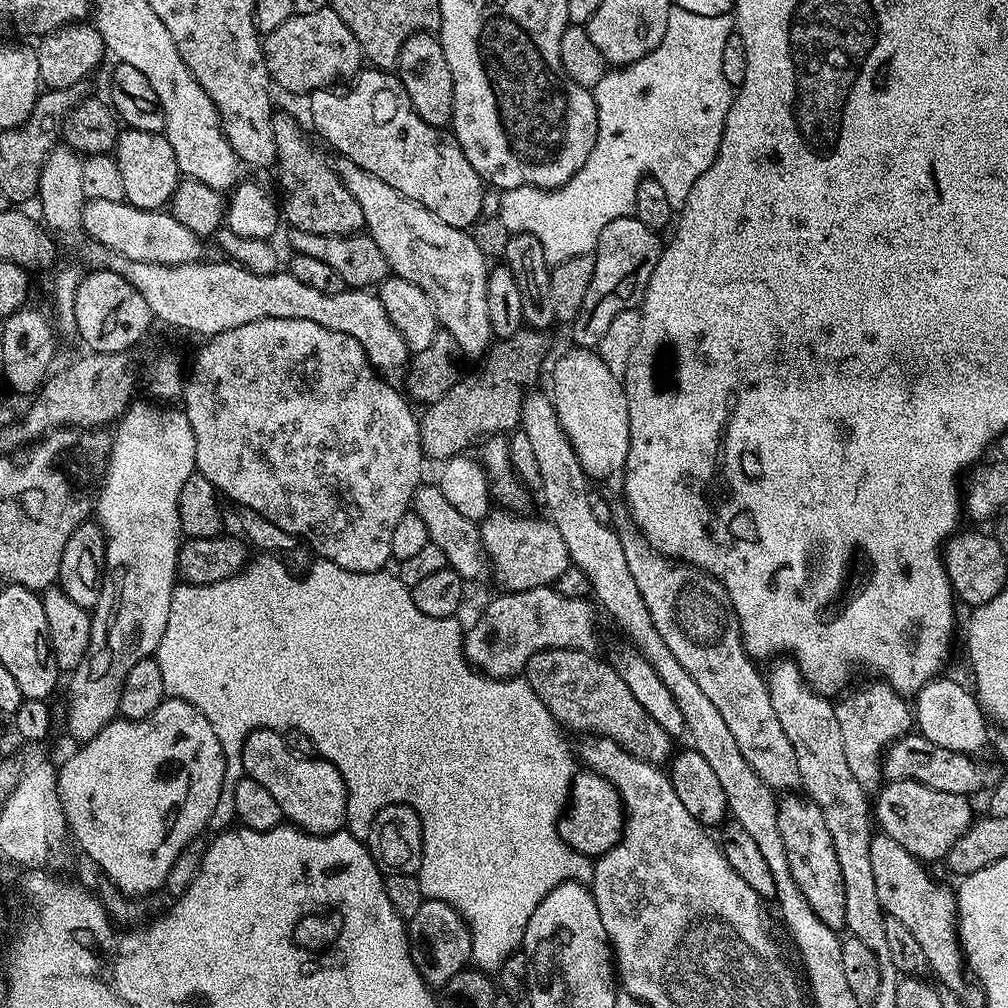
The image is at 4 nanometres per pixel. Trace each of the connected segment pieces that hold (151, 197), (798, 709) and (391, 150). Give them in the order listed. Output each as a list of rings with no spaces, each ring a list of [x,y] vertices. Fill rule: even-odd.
[[[128,128],[117,135],[114,155],[118,170],[122,170],[122,190],[127,203],[136,208],[160,210],[171,201],[182,179],[182,173],[178,158],[174,158],[174,146],[170,146],[167,136]]]
[[[794,662],[776,664],[766,672],[770,702],[786,738],[794,746],[794,754],[800,771],[800,783],[807,799],[817,804],[826,818],[830,838],[834,838],[834,850],[842,866],[844,893],[849,913],[872,916],[878,912],[874,874],[868,861],[868,847],[874,835],[874,820],[870,815],[870,796],[850,774],[846,766],[846,753],[842,751],[842,732],[838,726],[836,710],[827,695],[821,694],[804,679],[800,667]]]
[[[368,66],[355,77],[354,83],[356,85],[341,96],[332,92],[336,90],[321,90],[307,97],[312,124],[320,131],[321,138],[330,147],[337,148],[343,159],[354,162],[362,170],[374,174],[374,178],[382,178],[386,186],[394,186],[398,194],[418,202],[423,208],[442,218],[446,226],[471,229],[472,225],[481,219],[483,212],[480,211],[484,208],[486,188],[474,166],[466,162],[466,154],[462,154],[455,139],[448,138],[448,141],[444,141],[440,137],[443,136],[441,129],[422,122],[422,118],[416,113],[406,94],[399,75]]]

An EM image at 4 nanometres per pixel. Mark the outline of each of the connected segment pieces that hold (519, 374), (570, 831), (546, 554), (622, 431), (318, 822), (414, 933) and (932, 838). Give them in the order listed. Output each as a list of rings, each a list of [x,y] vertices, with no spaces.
[[[524,326],[512,337],[497,339],[491,345],[493,348],[489,350],[488,357],[484,360],[484,376],[478,377],[477,380],[467,380],[467,378],[457,380],[454,387],[446,390],[446,394],[442,394],[442,398],[438,398],[438,402],[427,405],[419,413],[420,445],[429,461],[450,460],[453,456],[461,455],[467,449],[464,448],[467,444],[474,443],[473,445],[475,445],[481,438],[507,433],[507,428],[515,429],[519,425],[524,393],[531,385],[528,383],[539,374],[540,363],[543,362],[544,355],[548,352],[546,337],[548,336],[543,331],[536,331]]]
[[[591,770],[583,771],[577,771],[572,777],[570,799],[558,827],[560,837],[568,847],[589,858],[599,858],[620,841],[626,813],[616,788],[608,779]]]
[[[511,510],[489,511],[479,521],[480,545],[490,561],[490,572],[496,575],[501,589],[521,592],[531,588],[546,588],[555,585],[556,580],[570,565],[566,542],[551,520],[529,514],[517,514]]]
[[[573,347],[552,368],[552,388],[550,395],[552,405],[560,419],[560,426],[578,454],[582,470],[590,478],[612,476],[623,473],[624,463],[630,450],[630,414],[628,413],[628,396],[624,392],[621,377],[610,374],[606,362],[602,362],[599,351]]]
[[[258,728],[248,733],[244,749],[242,750],[242,762],[244,763],[244,776],[247,779],[266,786],[270,790],[274,802],[278,802],[281,817],[291,822],[295,827],[308,832],[312,836],[329,836],[332,832],[341,831],[345,827],[347,818],[347,790],[340,771],[326,759],[305,758],[295,756],[289,750],[279,731],[271,728]]]
[[[425,899],[424,904],[418,906],[418,914],[414,914],[414,918],[407,921],[406,927],[412,961],[429,988],[443,990],[446,982],[454,978],[454,974],[469,967],[472,959],[472,932],[459,912],[450,907],[445,900]]]
[[[893,780],[885,783],[875,797],[874,820],[883,835],[898,842],[917,860],[943,861],[950,846],[962,838],[973,822],[972,804],[968,800],[971,799],[967,795],[936,790],[920,780]]]

